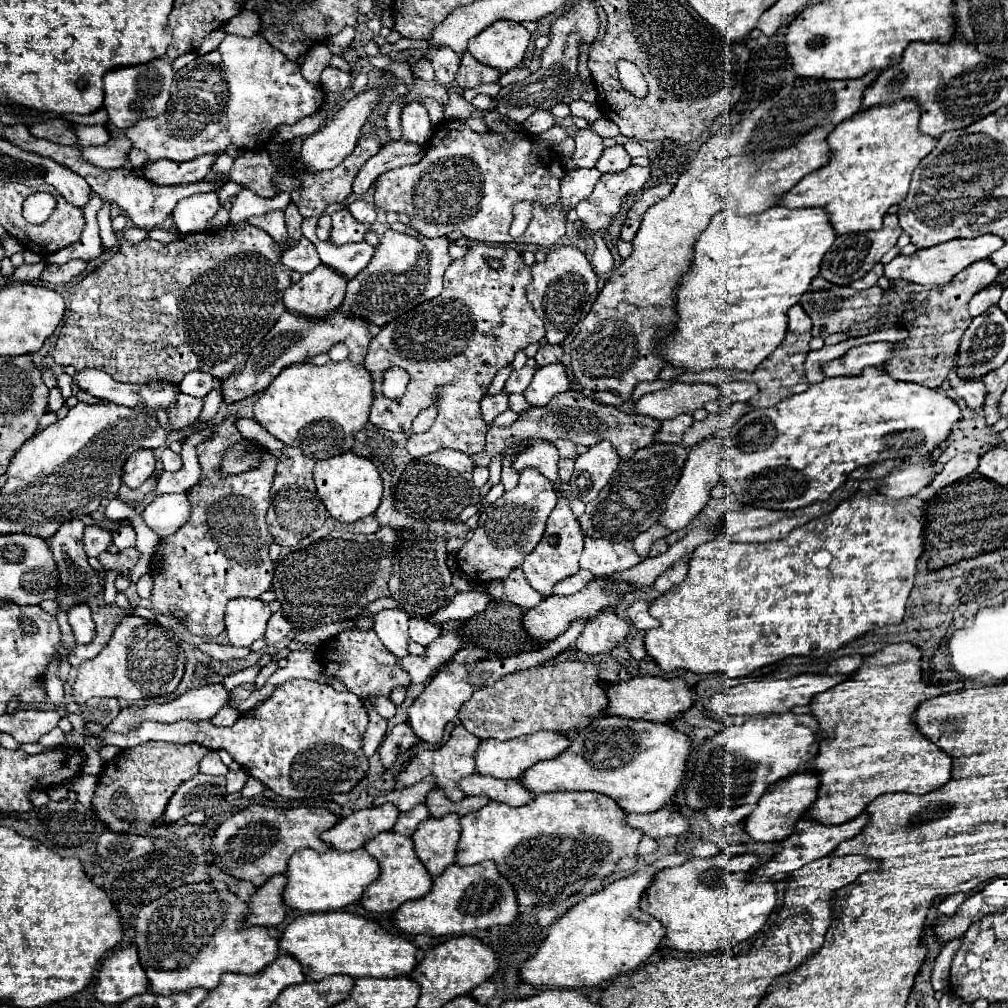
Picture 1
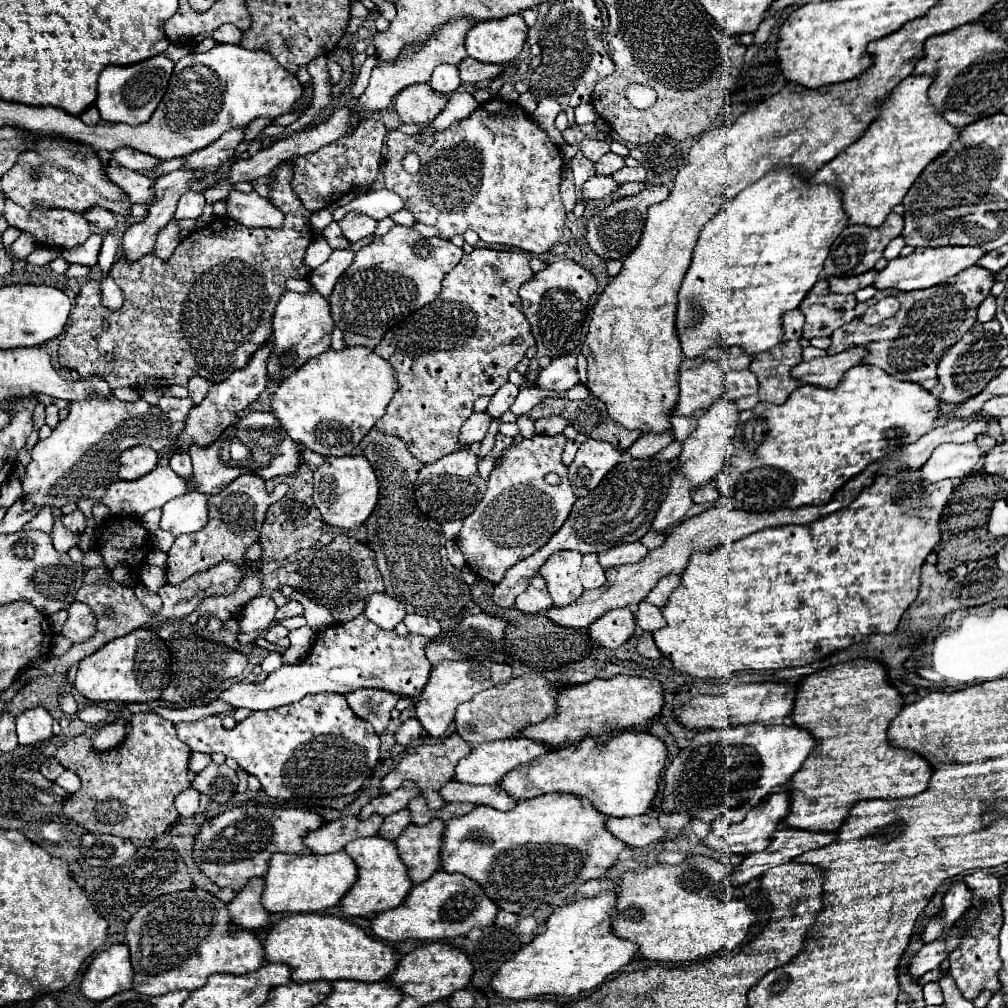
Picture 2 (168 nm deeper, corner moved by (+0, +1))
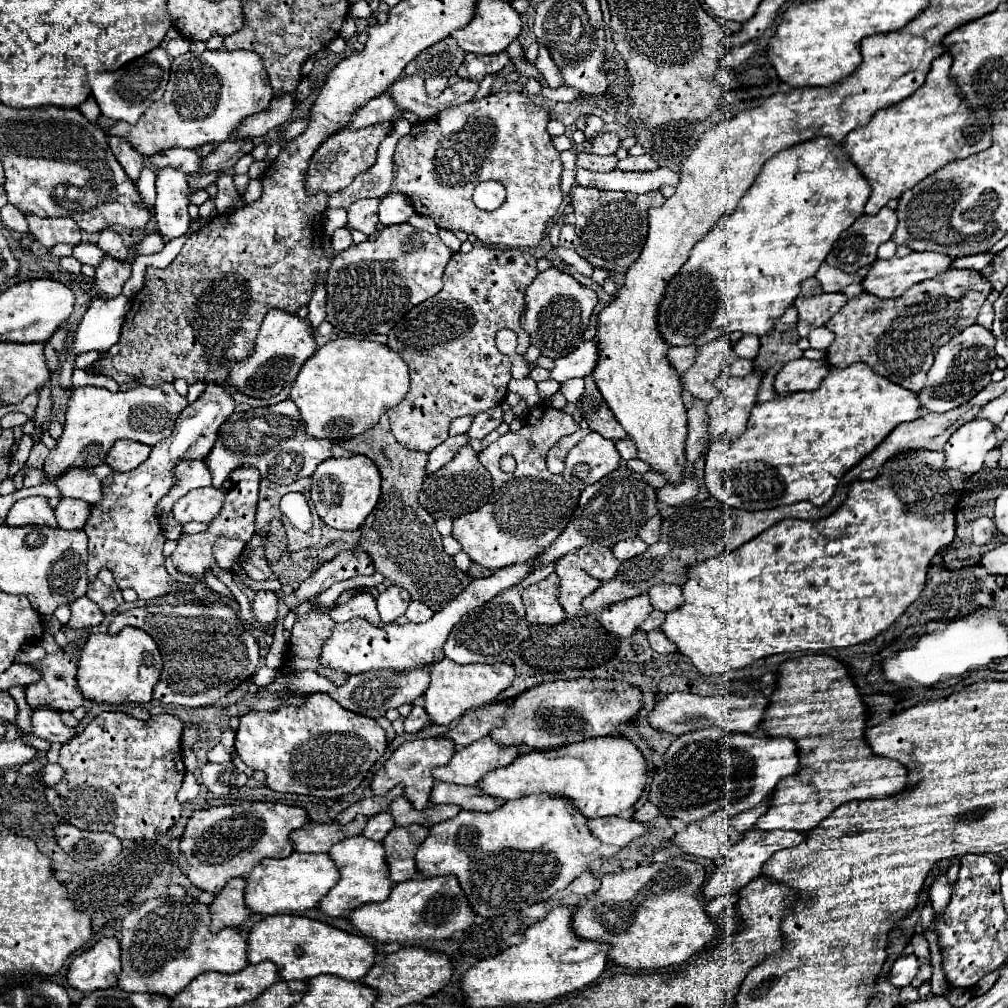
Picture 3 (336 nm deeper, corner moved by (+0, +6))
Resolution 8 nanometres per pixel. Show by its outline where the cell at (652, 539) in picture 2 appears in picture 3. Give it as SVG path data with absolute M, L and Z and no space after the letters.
M658 513L658 515L654 515L654 517L650 517L650 519L640 527L638 537L640 537L642 541L646 541L648 545L656 543L656 541L660 539L660 521L662 521L660 513Z

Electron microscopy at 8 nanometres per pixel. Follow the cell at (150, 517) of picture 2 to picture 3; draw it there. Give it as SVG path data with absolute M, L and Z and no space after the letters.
M180 461L176 465L176 485L170 489L170 493L158 503L158 515L166 517L174 505L174 501L178 501L182 495L186 495L192 489L198 487L208 487L212 483L212 475L208 471L206 461Z

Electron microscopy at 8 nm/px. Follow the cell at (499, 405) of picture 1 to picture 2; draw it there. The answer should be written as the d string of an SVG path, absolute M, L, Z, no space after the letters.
M484 410L484 412L472 412L472 416L466 420L466 424L460 430L460 442L470 446L474 442L482 442L488 426L492 422L492 416Z

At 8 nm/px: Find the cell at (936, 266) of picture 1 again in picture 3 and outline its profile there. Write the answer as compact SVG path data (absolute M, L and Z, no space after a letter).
M910 253L906 257L892 257L888 261L874 261L862 287L880 299L900 297L912 285L932 279L950 269L952 257L942 253Z

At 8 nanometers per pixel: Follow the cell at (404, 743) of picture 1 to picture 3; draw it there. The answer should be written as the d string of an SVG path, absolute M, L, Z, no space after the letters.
M414 705L410 715L404 721L404 729L406 729L406 733L418 733L426 723L428 723L426 709L422 705Z

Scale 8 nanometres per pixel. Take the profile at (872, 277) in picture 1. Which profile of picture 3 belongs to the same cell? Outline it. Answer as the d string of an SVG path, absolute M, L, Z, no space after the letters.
M826 263L820 265L820 269L816 273L816 279L820 281L820 287L822 287L824 293L838 293L846 285L862 283L862 279L858 275L848 275L840 269L834 269L834 267L826 265Z

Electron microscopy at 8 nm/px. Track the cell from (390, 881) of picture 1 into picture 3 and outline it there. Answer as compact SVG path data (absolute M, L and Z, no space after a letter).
M356 835L356 837L348 837L344 841L334 843L334 847L330 849L328 855L330 855L330 859L334 859L334 863L340 871L340 879L328 891L328 895L324 895L322 901L318 903L318 909L324 915L328 915L328 917L348 917L358 905L372 903L372 901L386 901L394 883L388 877L388 865L384 861L382 843L370 841L364 835Z

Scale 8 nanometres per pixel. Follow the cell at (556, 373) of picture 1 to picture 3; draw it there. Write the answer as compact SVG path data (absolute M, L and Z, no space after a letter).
M596 339L584 341L570 355L566 355L562 359L556 359L556 367L550 371L550 379L558 381L558 383L564 383L564 381L574 379L574 377L588 377L588 375L592 375L592 371L596 367L596 361L598 361Z

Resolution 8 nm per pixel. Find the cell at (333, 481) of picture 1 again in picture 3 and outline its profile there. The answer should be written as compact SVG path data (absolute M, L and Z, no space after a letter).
M364 455L342 459L326 459L312 475L312 503L318 517L332 529L356 531L366 517L374 511L380 499L380 473L378 467Z

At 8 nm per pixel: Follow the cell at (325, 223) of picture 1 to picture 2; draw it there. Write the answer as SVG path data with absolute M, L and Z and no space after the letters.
M336 222L328 224L324 230L322 230L322 236L326 238L326 242L332 246L332 248L348 248L350 242L342 236L342 230Z

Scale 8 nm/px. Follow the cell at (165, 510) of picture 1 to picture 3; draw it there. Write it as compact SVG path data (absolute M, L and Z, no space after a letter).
M202 487L186 493L182 501L174 503L174 517L180 523L188 521L200 521L200 523L210 523L222 509L222 489Z

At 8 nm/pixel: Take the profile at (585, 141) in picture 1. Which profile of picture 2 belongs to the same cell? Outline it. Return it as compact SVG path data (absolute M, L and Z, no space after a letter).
M586 138L586 140L582 140L580 142L580 152L588 158L588 160L592 160L592 162L596 162L602 154L606 154L610 150L610 144L608 144L608 140L604 140L604 138Z

